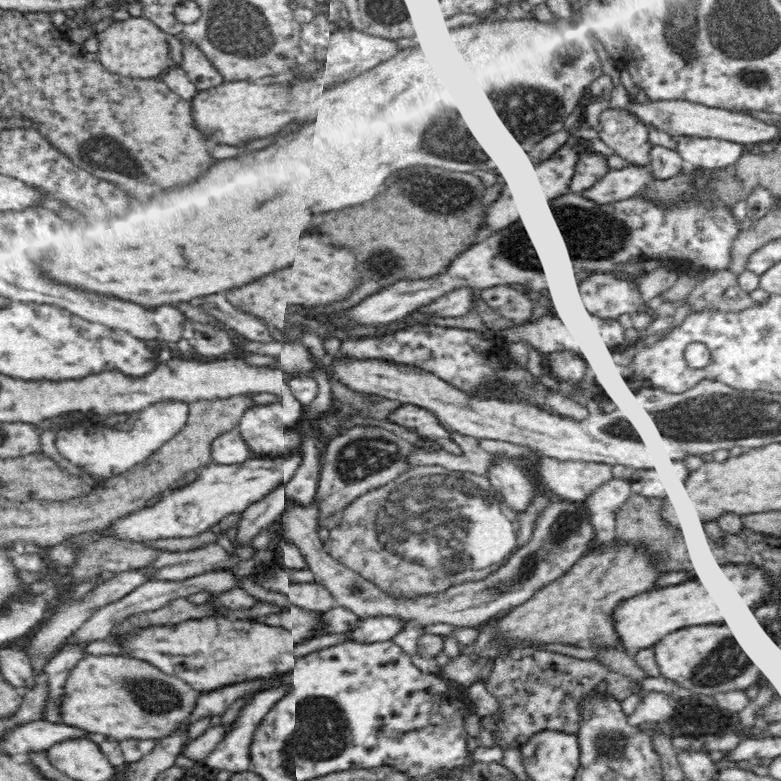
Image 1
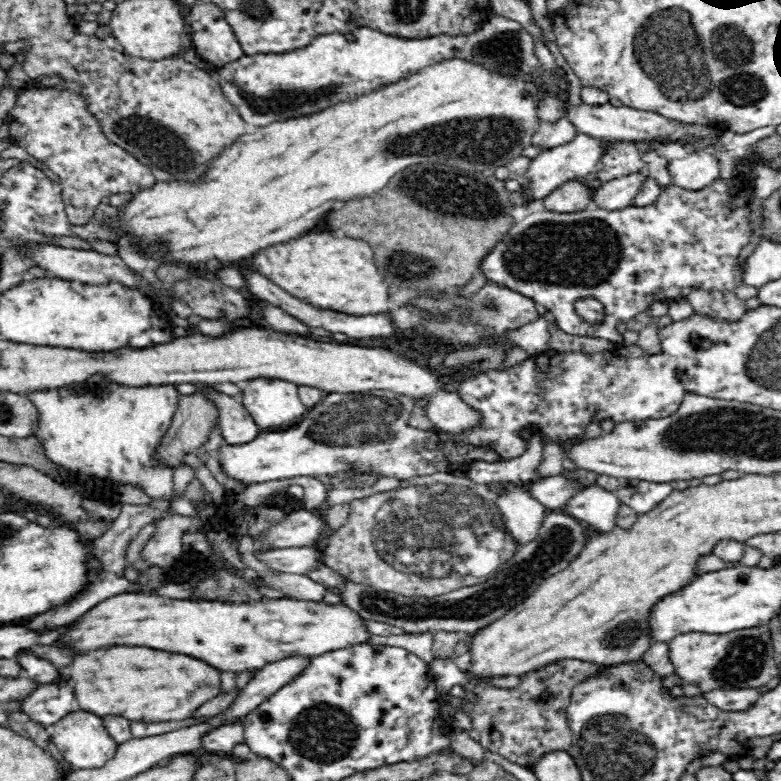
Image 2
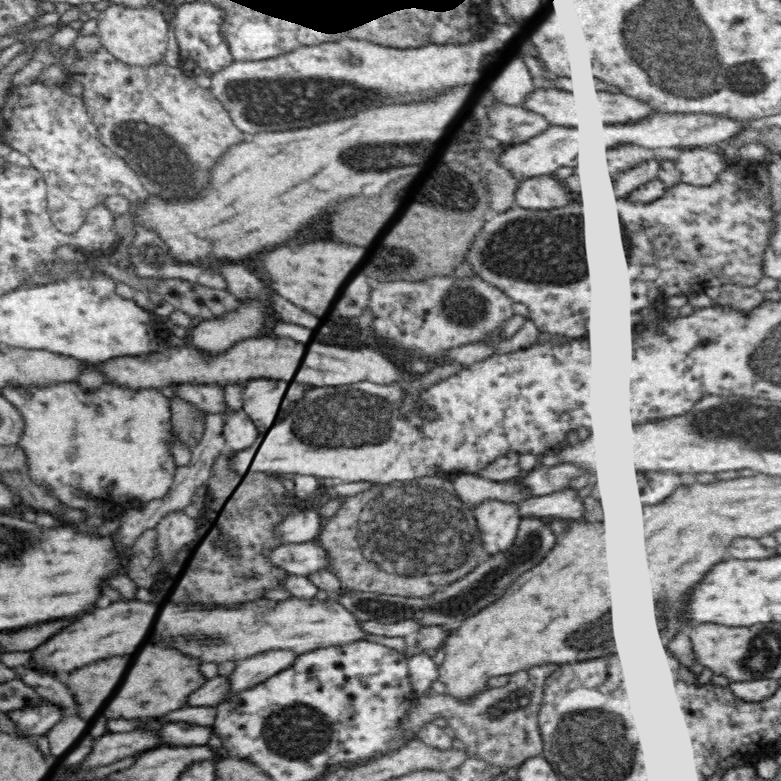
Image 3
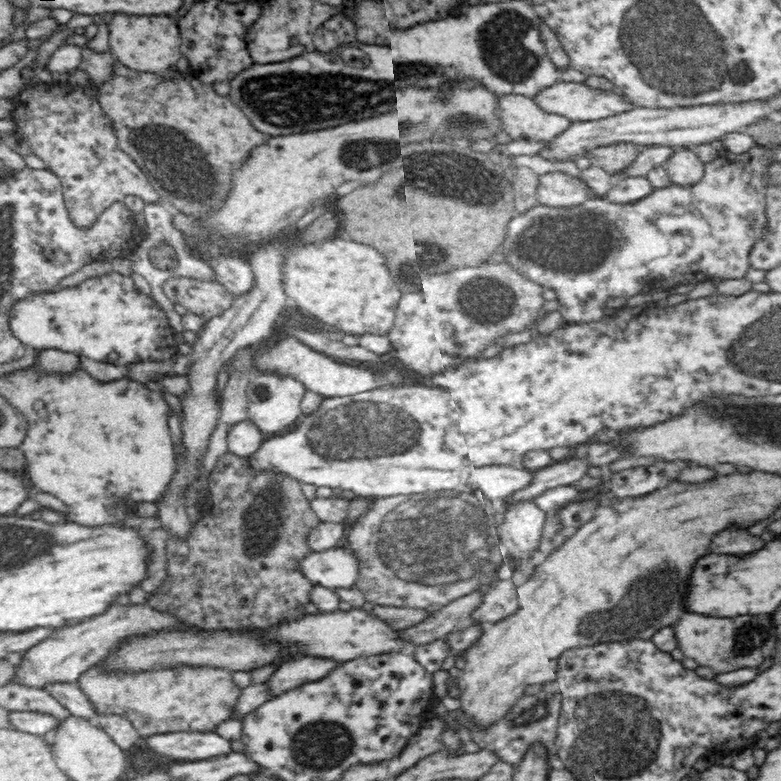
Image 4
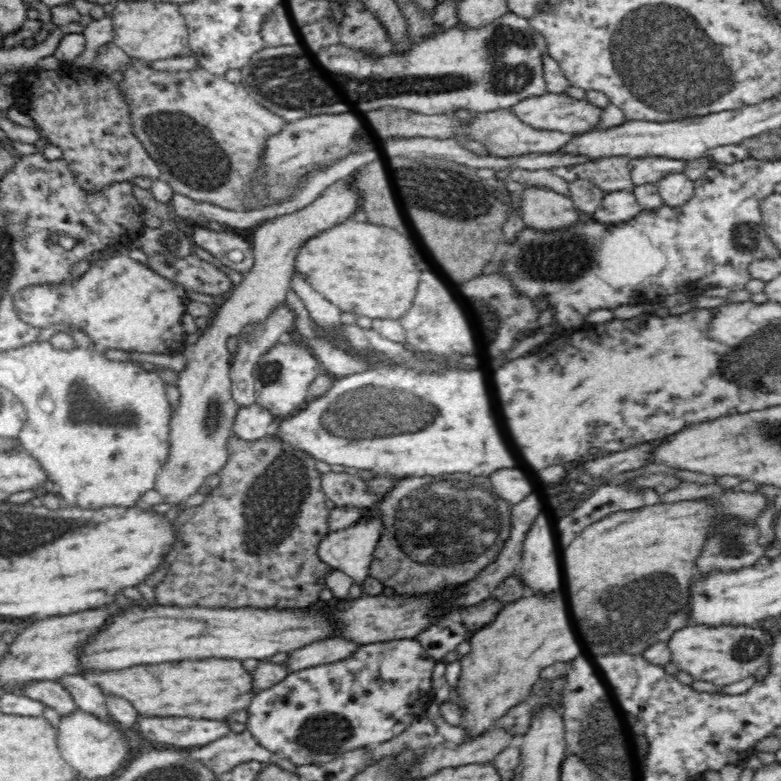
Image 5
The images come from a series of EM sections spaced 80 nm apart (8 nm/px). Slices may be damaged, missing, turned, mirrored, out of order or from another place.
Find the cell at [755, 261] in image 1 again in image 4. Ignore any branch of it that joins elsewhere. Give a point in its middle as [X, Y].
[776, 247]

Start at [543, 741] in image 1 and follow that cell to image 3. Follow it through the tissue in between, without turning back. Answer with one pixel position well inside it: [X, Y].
[538, 778]

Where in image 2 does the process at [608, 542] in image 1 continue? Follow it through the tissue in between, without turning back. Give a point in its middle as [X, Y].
[598, 509]

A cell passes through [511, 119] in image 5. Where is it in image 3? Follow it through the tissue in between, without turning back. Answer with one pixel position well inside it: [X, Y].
[510, 125]

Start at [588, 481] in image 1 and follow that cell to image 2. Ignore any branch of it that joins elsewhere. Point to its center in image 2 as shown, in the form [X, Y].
[555, 492]

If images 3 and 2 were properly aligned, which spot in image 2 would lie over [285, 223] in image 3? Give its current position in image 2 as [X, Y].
[289, 213]

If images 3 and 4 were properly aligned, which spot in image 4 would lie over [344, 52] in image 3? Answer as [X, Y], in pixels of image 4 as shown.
[356, 52]

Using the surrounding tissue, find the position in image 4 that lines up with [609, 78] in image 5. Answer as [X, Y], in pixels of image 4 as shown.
[616, 64]

